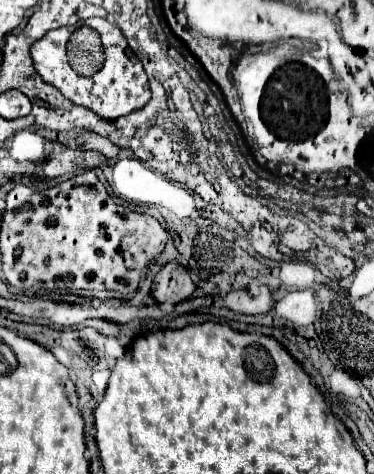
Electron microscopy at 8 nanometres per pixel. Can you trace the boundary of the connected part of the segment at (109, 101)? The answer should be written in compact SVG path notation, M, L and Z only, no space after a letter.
M90 18L84 24L90 24L90 28L94 28L102 38L104 54L106 54L104 66L94 76L88 76L88 78L78 76L70 68L70 64L66 64L66 42L68 42L68 36L74 32L74 26L62 26L62 28L46 32L40 40L36 40L30 46L30 54L34 60L36 72L42 76L44 82L56 86L68 100L90 108L92 112L100 114L102 118L114 120L124 114L130 114L132 110L142 108L150 100L146 72L144 72L140 60L134 56L132 48L128 48L128 42L124 40L120 28L116 24L112 24L108 18Z

